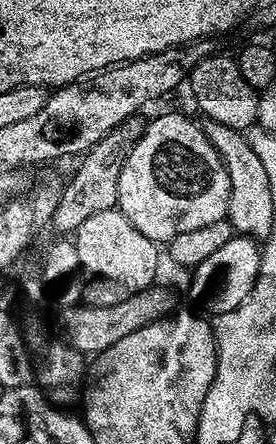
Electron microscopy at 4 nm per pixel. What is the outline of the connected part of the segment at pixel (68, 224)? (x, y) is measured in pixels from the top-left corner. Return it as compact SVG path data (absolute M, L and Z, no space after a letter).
M131 118L119 129L114 129L99 144L94 145L89 152L81 157L82 165L74 176L74 181L63 187L60 203L51 220L51 227L56 228L60 234L75 233L80 225L88 218L98 214L101 210L115 207L118 202L119 172L122 161L127 152L133 148L134 143L142 137L144 131L143 121Z

